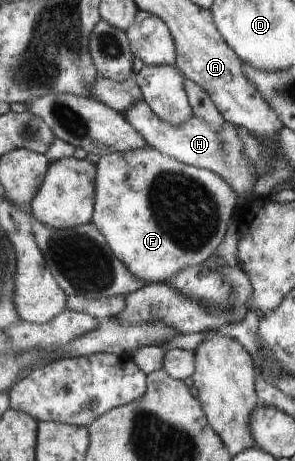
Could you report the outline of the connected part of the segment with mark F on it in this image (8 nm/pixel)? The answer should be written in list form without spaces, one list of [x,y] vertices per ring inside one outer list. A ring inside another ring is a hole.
[[[151,147],[149,150],[142,150],[139,152],[114,152],[110,155],[102,156],[96,165],[95,210],[92,222],[94,222],[100,228],[100,231],[106,236],[108,245],[112,248],[112,251],[141,280],[144,280],[147,285],[167,283],[168,279],[179,274],[181,269],[196,264],[202,264],[204,259],[206,259],[206,257],[208,257],[214,249],[216,249],[216,246],[223,238],[227,223],[230,220],[230,215],[232,215],[232,210],[235,209],[236,203],[239,202],[235,196],[235,192],[231,190],[231,187],[219,175],[202,168],[189,166],[172,156],[164,155],[163,152],[158,151],[156,148]]]

